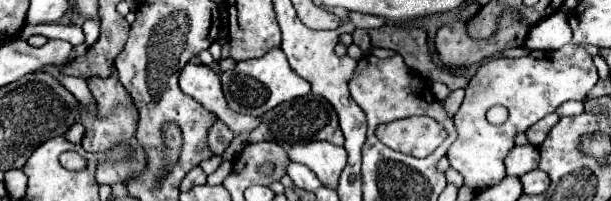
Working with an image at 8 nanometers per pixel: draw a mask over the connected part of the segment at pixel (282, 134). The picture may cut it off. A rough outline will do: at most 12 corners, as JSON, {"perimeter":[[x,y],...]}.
{"perimeter":[[311,92],[263,114],[261,124],[235,136],[221,158],[199,166],[207,175],[234,161],[245,144],[331,142],[343,146],[337,114]]}

